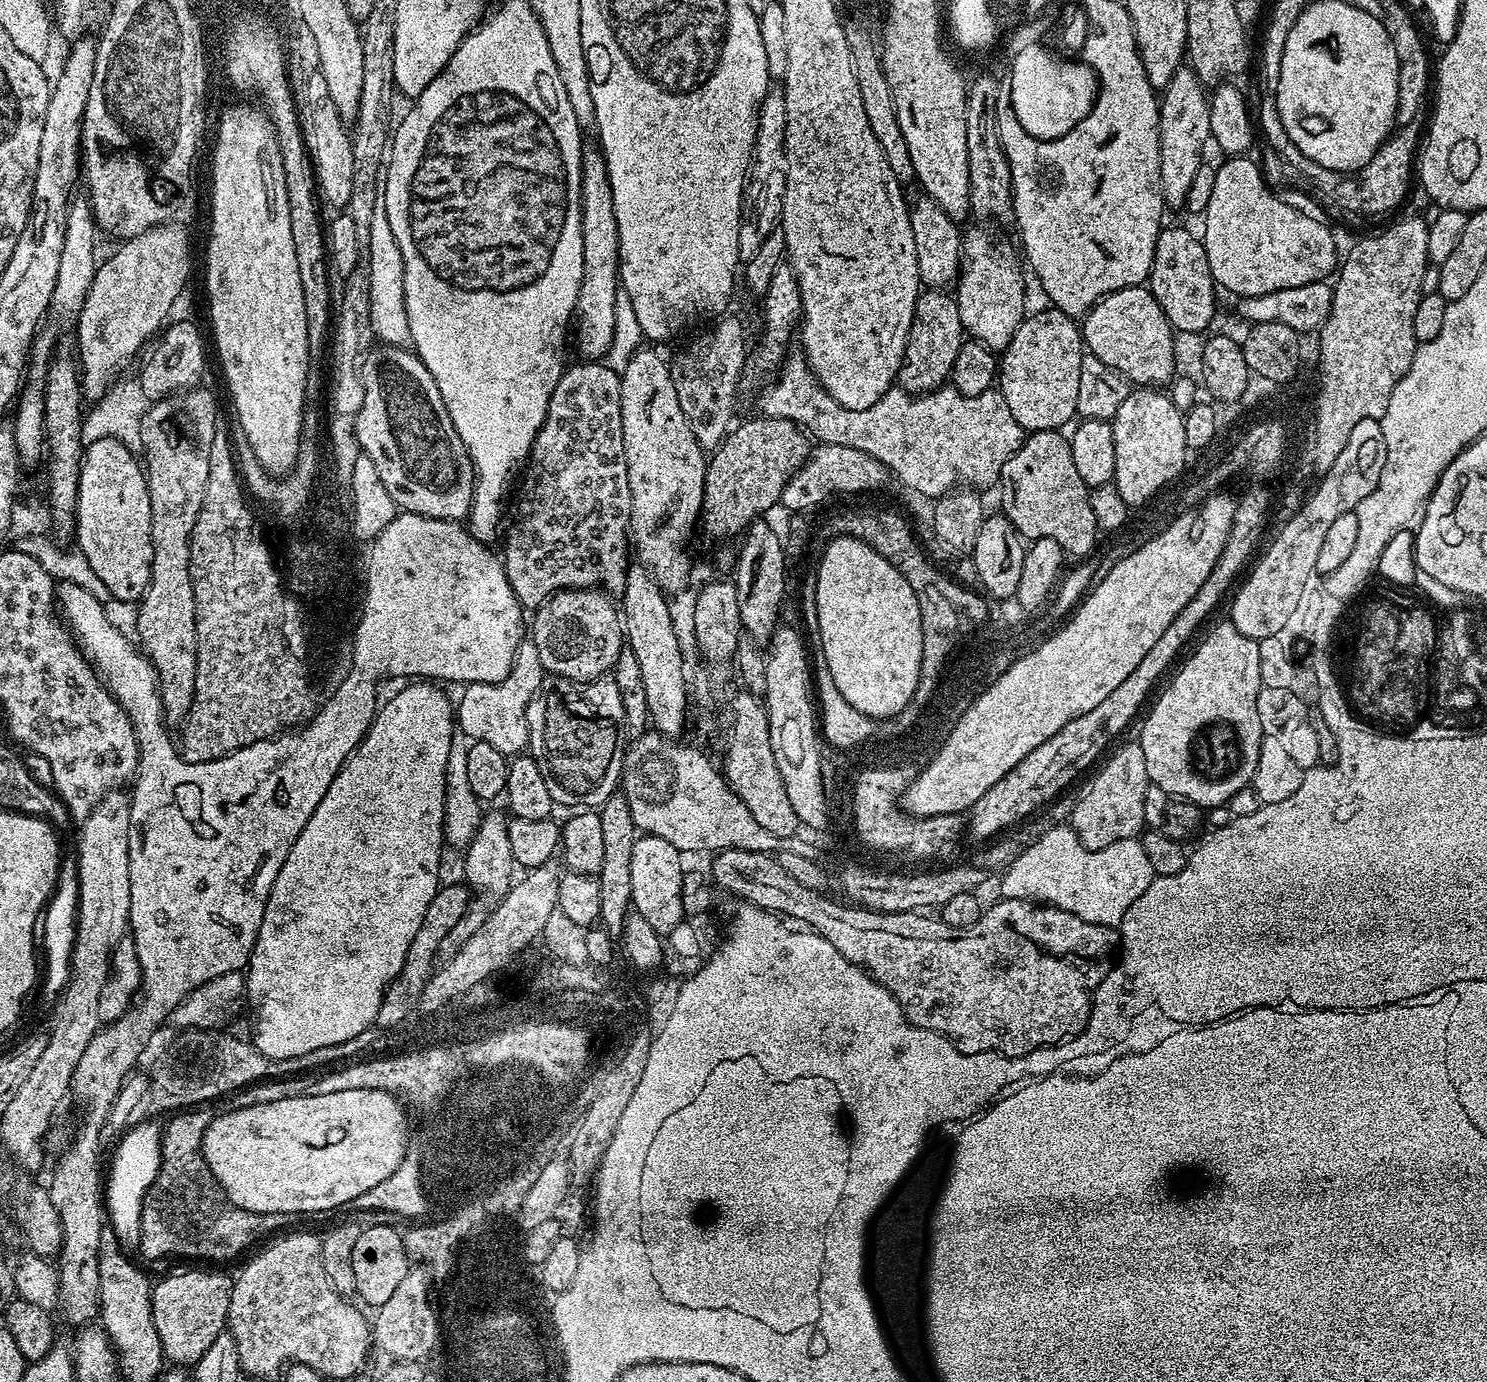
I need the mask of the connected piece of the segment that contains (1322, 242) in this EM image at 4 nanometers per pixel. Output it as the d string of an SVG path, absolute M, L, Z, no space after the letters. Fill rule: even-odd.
M1247 155L1234 156L1225 159L1225 164L1216 168L1210 206L1206 206L1202 213L1204 249L1206 258L1210 258L1210 270L1217 285L1239 298L1270 294L1274 290L1286 290L1290 286L1306 286L1306 282L1327 281L1338 268L1333 229L1322 221L1299 212L1294 205L1279 200L1275 196L1277 193L1264 180L1261 165L1255 159L1248 159Z

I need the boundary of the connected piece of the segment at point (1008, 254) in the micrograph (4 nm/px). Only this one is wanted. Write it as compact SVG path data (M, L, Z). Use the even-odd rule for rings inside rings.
M972 228L969 232L967 229L962 236L960 275L954 285L958 318L962 318L965 333L997 354L1003 353L1004 348L1010 346L1010 338L1014 338L1026 315L1025 269L1017 249L1013 248L1007 248L998 237L980 228Z

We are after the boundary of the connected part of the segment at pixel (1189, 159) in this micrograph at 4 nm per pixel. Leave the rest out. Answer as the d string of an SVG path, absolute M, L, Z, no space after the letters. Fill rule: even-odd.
M1182 66L1170 78L1159 97L1160 129L1158 130L1158 162L1160 163L1160 193L1169 209L1186 205L1186 194L1190 194L1190 185L1194 174L1198 174L1204 156L1204 143L1209 143L1210 103L1209 93L1201 84L1194 70ZM1204 156L1204 157L1203 157Z

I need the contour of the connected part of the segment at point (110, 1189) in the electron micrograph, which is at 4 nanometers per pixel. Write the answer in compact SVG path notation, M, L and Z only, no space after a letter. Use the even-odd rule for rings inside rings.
M149 1118L138 1123L120 1137L112 1150L110 1170L104 1182L104 1205L109 1225L115 1230L116 1240L125 1252L139 1249L141 1240L141 1214L145 1194L156 1182L162 1160L161 1138L163 1123Z

